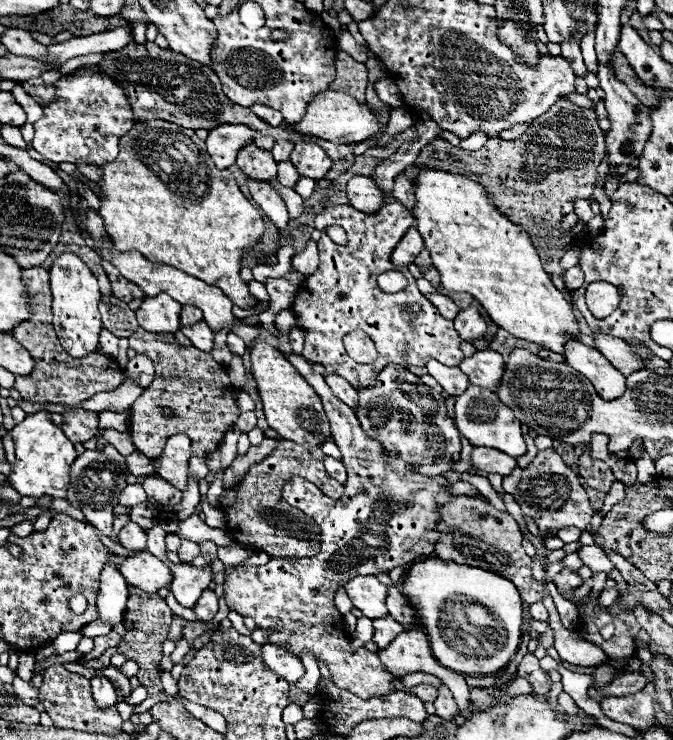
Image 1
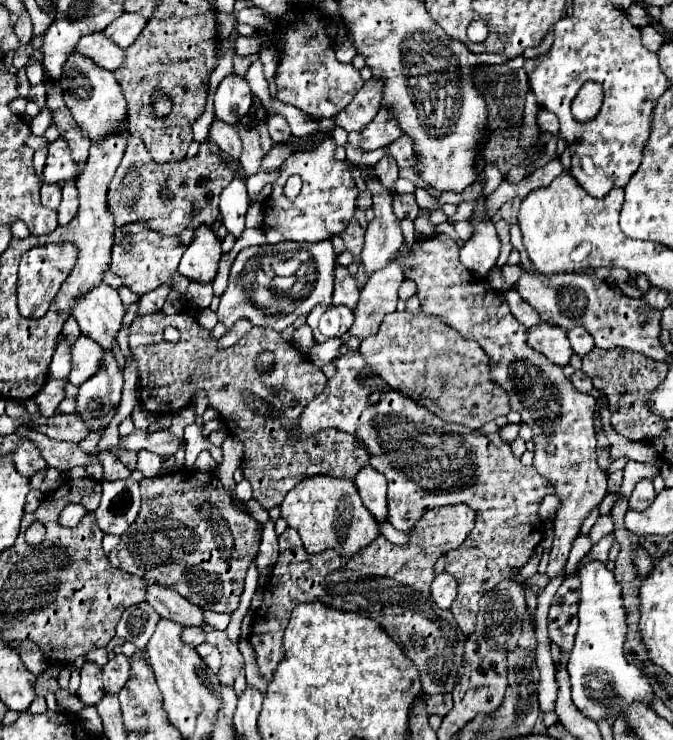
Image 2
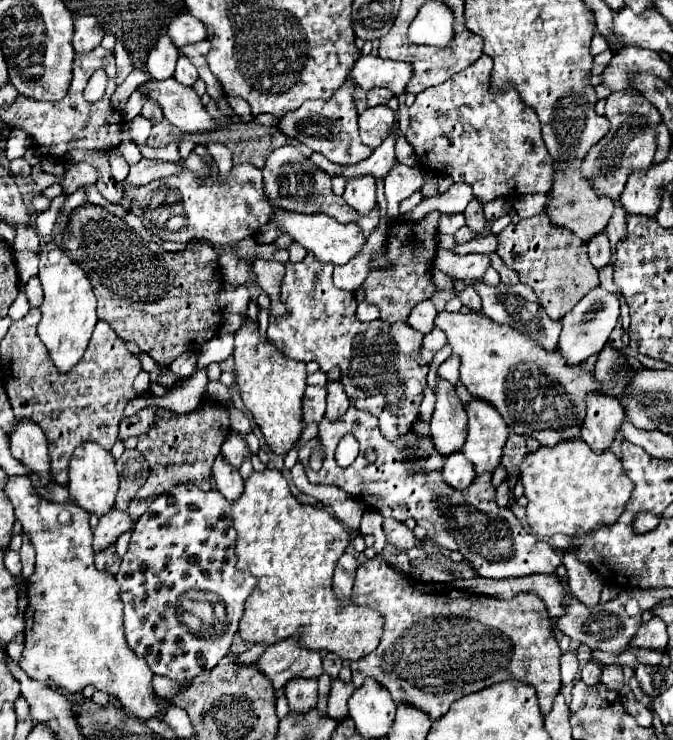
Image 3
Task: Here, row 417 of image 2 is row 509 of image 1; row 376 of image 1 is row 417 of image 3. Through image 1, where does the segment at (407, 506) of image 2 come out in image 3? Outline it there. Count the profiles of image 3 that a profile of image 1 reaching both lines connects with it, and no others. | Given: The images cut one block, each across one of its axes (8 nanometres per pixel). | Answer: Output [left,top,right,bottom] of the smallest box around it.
[304,386,326,422]

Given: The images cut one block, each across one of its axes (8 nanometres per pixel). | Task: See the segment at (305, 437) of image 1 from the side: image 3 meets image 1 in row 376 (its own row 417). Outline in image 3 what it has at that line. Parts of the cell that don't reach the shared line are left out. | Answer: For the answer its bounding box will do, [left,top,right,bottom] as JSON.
[234,318,306,456]

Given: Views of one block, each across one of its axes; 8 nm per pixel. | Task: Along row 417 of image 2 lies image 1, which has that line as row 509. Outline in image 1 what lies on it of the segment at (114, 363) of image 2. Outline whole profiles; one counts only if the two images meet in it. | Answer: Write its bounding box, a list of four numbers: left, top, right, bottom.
[66,444,128,536]

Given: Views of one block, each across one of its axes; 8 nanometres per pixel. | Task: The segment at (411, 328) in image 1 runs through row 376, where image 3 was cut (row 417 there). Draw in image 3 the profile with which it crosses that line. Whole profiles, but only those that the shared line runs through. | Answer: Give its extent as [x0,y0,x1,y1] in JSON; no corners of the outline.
[298,406,562,578]

